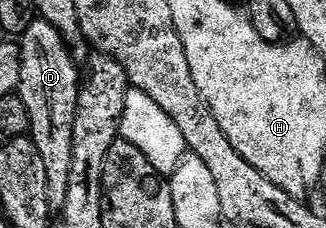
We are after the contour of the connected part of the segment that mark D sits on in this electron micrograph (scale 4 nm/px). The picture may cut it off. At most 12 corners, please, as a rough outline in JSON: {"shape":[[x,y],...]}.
{"shape":[[43,18],[19,37],[29,129],[65,204],[83,75]]}

